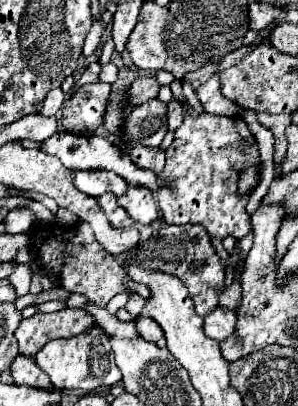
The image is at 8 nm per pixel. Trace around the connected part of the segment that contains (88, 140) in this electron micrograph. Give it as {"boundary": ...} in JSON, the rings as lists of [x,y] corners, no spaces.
{"boundary":[[[55,133],[51,135],[49,139],[43,141],[43,145],[39,147],[43,153],[49,153],[49,155],[55,155],[61,159],[61,163],[67,167],[67,169],[73,169],[73,171],[115,171],[117,175],[121,175],[129,185],[137,185],[137,187],[145,187],[153,193],[157,193],[157,189],[161,189],[161,179],[159,175],[153,175],[151,171],[147,169],[141,169],[137,165],[133,165],[131,157],[125,155],[119,145],[115,145],[113,141],[105,139],[105,137],[99,137],[99,135],[73,135],[73,133]]]}

